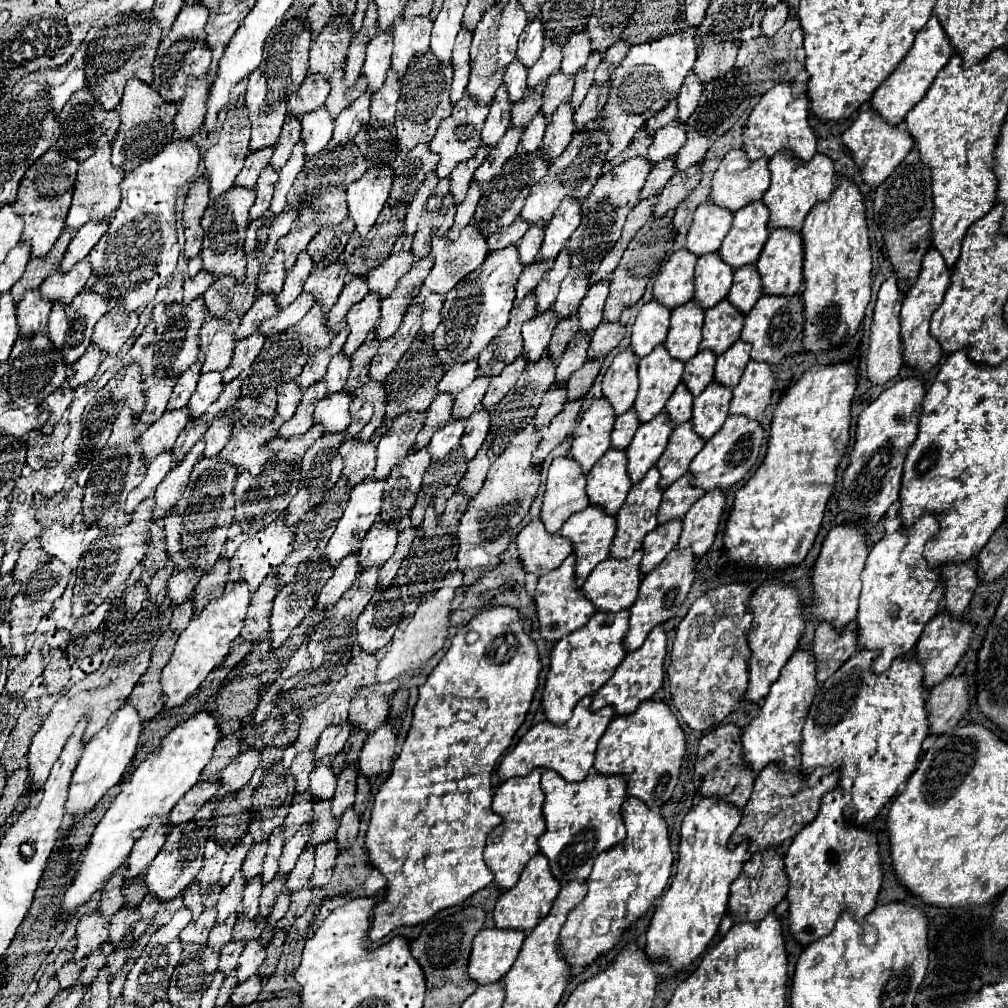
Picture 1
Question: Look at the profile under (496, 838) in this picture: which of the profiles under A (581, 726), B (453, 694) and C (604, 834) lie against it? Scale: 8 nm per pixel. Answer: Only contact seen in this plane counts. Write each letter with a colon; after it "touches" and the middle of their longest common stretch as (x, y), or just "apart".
A: touches (523, 775)
B: touches (489, 835)
C: touches (541, 810)

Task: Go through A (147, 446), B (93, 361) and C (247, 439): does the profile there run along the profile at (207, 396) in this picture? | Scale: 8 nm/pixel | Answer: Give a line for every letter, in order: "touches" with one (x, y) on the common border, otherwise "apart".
A: touches (188, 413)
B: apart
C: apart

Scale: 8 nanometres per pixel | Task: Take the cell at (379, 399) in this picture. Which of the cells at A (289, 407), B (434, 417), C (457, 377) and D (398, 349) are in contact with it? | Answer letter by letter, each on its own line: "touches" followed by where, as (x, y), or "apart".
A: apart
B: apart
C: apart
D: touches (376, 380)

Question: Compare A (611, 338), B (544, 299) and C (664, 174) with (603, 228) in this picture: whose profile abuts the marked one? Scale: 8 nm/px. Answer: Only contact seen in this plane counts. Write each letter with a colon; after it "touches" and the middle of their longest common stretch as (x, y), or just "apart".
A: apart
B: touches (569, 258)
C: touches (644, 183)

